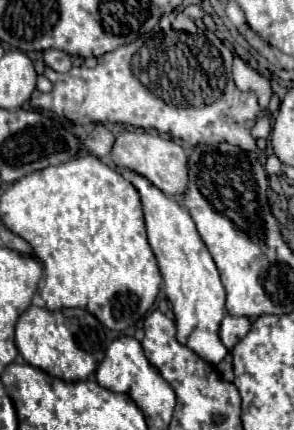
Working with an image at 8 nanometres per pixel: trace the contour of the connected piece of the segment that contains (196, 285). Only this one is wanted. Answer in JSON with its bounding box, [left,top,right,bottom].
[112,165,228,365]

